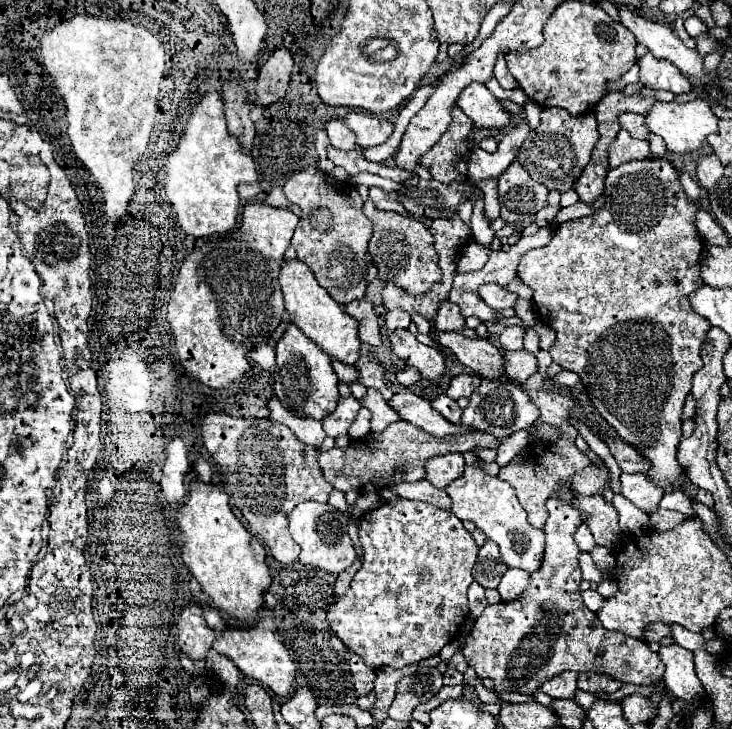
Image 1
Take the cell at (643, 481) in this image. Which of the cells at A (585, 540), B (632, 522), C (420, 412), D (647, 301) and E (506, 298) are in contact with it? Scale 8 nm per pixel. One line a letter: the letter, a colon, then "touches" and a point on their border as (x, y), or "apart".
A: apart
B: touches (634, 503)
C: apart
D: touches (655, 482)
E: apart

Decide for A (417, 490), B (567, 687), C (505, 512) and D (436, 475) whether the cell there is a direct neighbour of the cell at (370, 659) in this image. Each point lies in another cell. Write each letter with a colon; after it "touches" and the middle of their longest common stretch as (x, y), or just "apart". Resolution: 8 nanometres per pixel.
A: touches (424, 501)
B: apart
C: touches (455, 515)
D: apart

